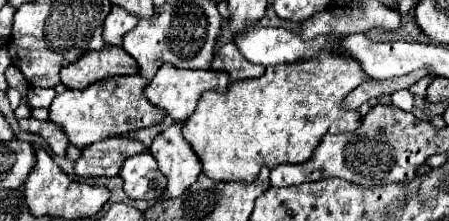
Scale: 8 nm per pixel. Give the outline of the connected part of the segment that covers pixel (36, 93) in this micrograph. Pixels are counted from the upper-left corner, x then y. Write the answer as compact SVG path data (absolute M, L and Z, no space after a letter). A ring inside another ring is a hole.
M32 88L32 90L28 92L28 102L30 102L32 108L48 108L48 106L52 104L54 96L56 96L56 92L54 92L52 88L46 88L46 90L42 90L42 88Z

